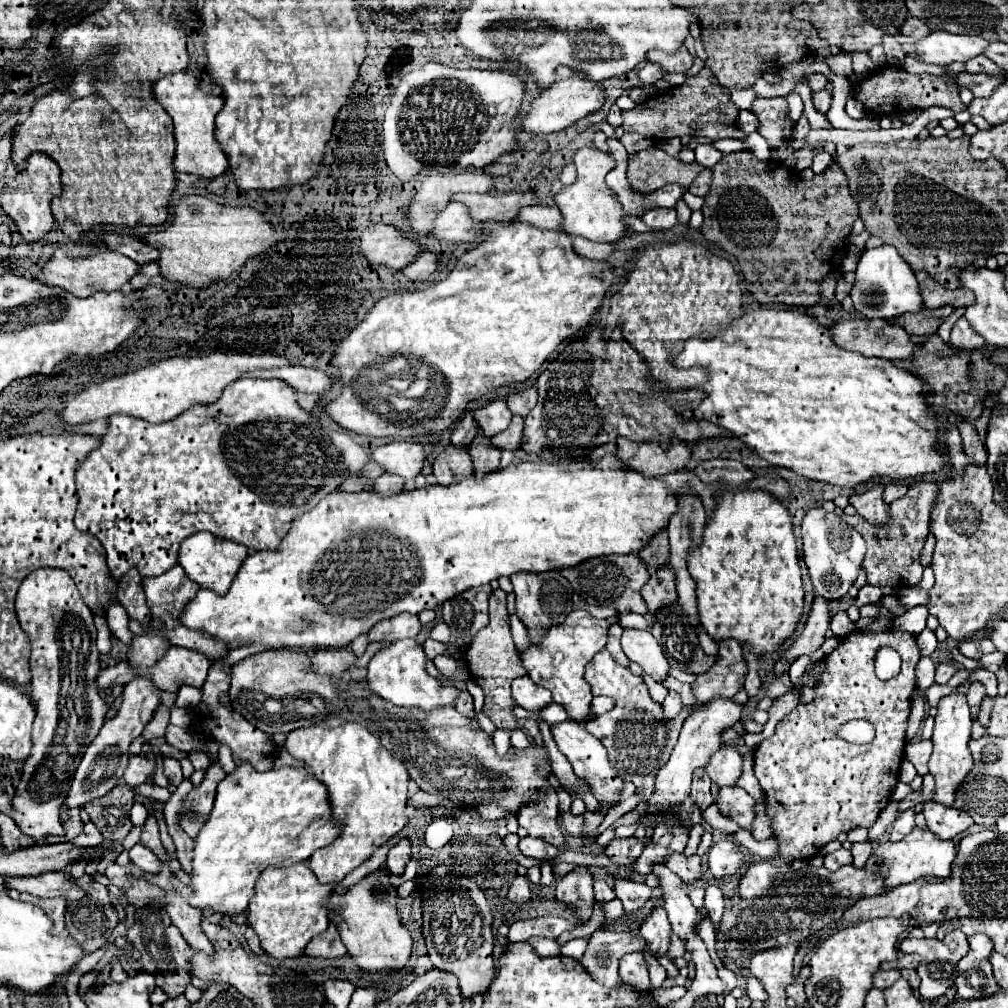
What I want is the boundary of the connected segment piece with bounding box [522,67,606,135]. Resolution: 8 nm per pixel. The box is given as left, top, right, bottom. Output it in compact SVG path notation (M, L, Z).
M558 67L556 77L558 77L556 83L552 87L548 87L546 91L542 91L542 95L534 99L532 109L524 115L522 127L532 135L564 131L566 127L574 125L576 121L584 119L586 115L600 111L606 101L606 89L602 83L592 81L586 75L582 75L570 67Z

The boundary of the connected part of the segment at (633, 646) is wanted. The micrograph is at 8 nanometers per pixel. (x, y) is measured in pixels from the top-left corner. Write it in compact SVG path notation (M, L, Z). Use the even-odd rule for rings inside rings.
M624 629L622 649L626 657L638 663L644 669L644 673L650 675L656 683L662 683L668 677L668 669L670 669L668 659L648 629L644 631Z

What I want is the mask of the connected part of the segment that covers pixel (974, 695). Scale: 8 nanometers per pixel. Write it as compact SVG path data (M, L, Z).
M978 681L971 683L966 697L968 697L968 705L970 705L971 716L973 720L976 720L982 701L986 697L986 690L984 686Z

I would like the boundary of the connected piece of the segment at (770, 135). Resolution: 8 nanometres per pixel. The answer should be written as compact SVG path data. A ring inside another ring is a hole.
M758 97L754 101L752 113L760 119L760 135L768 141L770 147L778 147L786 141L792 139L794 123L788 117L788 103L786 97L776 97L776 99L762 99Z

